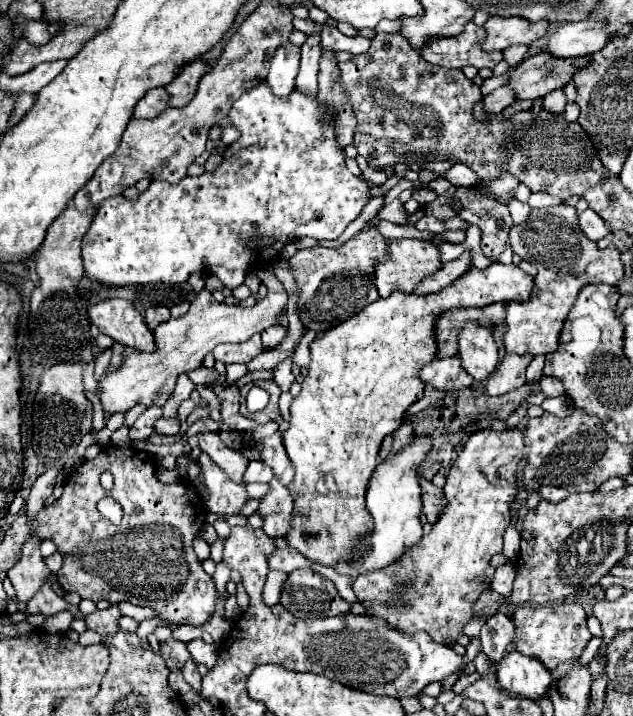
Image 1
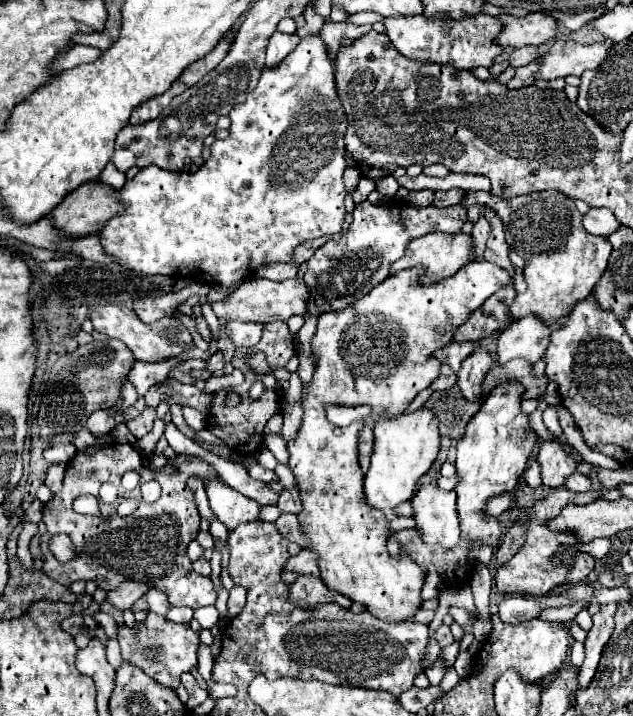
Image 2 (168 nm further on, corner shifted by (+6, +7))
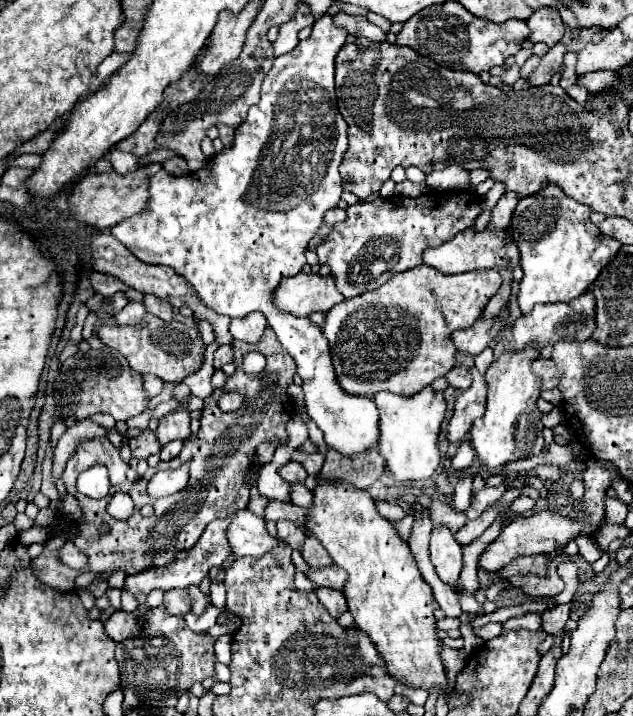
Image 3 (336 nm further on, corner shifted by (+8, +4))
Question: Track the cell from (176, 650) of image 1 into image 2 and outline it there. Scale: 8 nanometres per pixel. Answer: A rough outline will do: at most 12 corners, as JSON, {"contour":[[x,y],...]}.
{"contour":[[148,614],[118,630],[122,658],[178,688],[198,632]]}

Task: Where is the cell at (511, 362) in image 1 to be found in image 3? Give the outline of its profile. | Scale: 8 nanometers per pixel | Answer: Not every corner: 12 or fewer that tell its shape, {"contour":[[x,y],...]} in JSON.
{"contour":[[596,299],[536,305],[512,325],[514,349],[584,341],[596,329]]}

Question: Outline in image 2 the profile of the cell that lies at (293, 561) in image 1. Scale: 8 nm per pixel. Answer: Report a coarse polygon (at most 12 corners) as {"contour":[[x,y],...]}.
{"contour":[[300,550],[286,560],[284,570],[320,574],[314,552]]}

